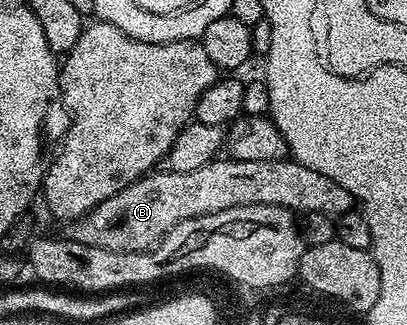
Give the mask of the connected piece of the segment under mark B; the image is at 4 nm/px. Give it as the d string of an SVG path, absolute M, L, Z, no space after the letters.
M217 158L193 172L156 170L135 180L129 188L106 198L79 220L71 221L71 239L79 244L115 252L150 252L165 234L183 220L211 216L249 206L282 206L297 214L321 212L333 218L353 211L350 190L338 186L334 178L318 174L291 158L238 160Z

